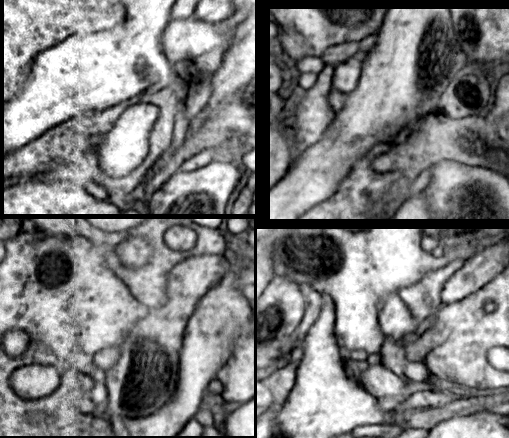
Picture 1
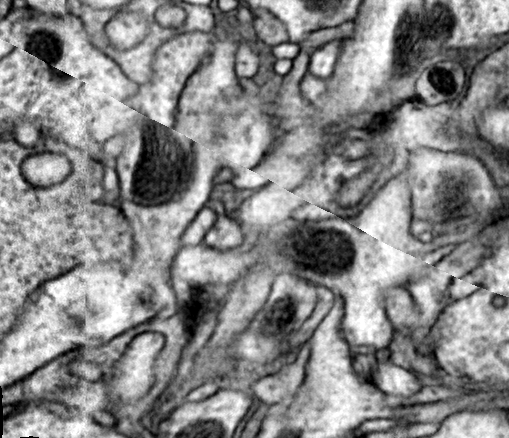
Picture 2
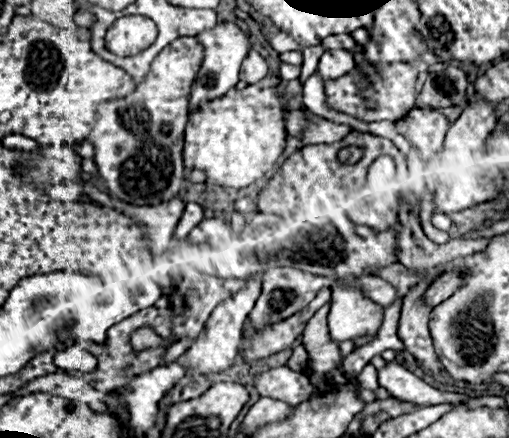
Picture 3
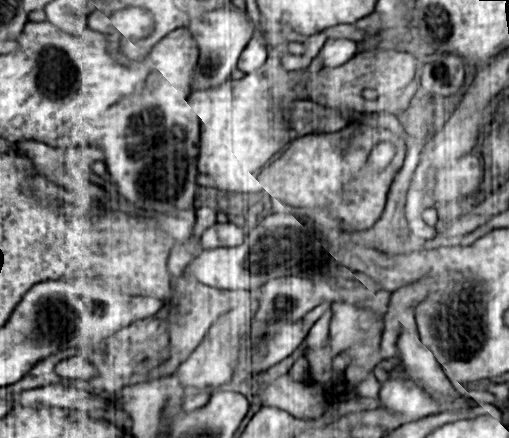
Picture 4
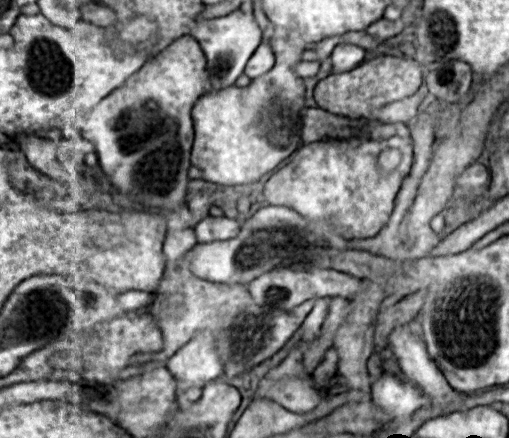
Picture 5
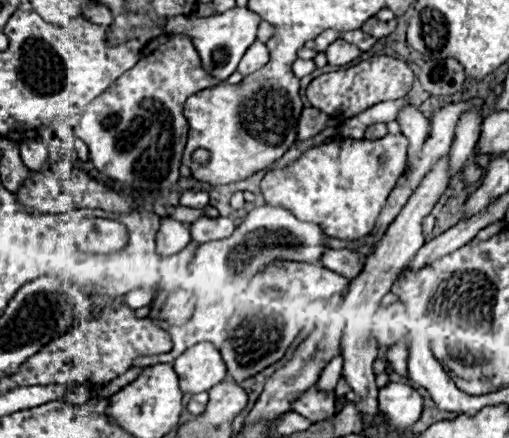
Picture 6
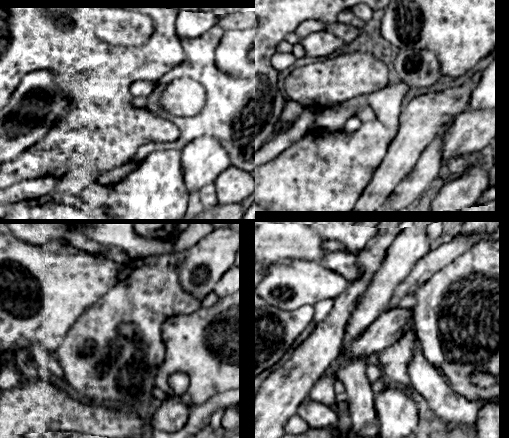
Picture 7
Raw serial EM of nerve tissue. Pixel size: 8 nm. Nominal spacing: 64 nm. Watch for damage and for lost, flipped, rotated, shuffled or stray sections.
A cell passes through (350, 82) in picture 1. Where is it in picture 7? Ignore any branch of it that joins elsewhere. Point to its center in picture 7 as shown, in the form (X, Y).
(324, 43)

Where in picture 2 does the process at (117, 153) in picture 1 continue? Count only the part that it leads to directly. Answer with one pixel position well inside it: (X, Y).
(132, 378)

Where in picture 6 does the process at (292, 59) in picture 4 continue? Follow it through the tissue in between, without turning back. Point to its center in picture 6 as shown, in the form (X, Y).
(301, 69)

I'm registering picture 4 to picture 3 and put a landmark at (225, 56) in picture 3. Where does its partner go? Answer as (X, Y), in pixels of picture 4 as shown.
(224, 47)

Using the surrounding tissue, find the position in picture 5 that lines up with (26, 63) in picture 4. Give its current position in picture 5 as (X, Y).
(19, 56)

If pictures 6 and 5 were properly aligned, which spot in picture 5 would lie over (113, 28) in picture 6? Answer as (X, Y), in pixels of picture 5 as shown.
(120, 29)

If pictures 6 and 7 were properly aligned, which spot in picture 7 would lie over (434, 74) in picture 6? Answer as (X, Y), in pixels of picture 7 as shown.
(412, 66)

